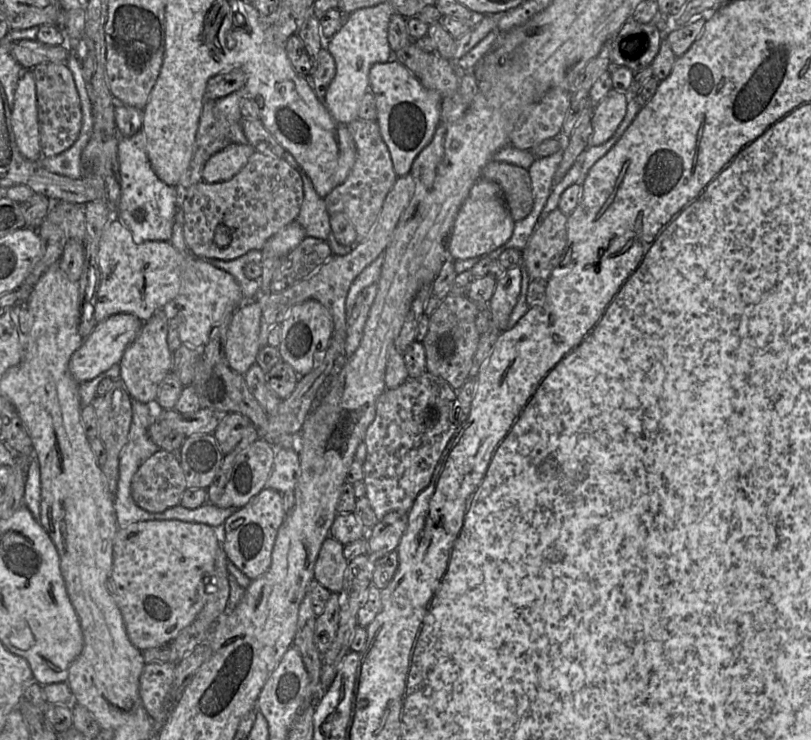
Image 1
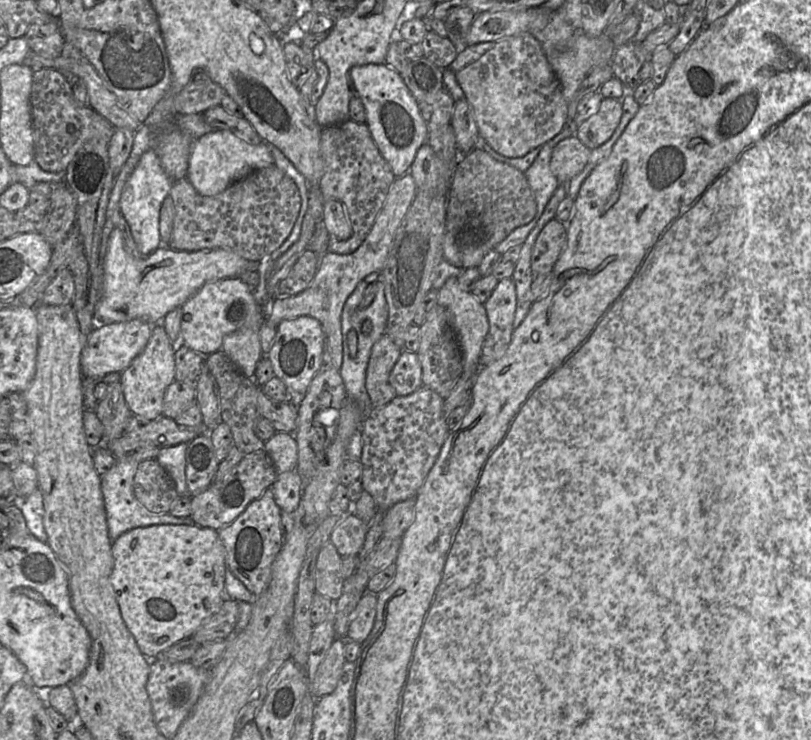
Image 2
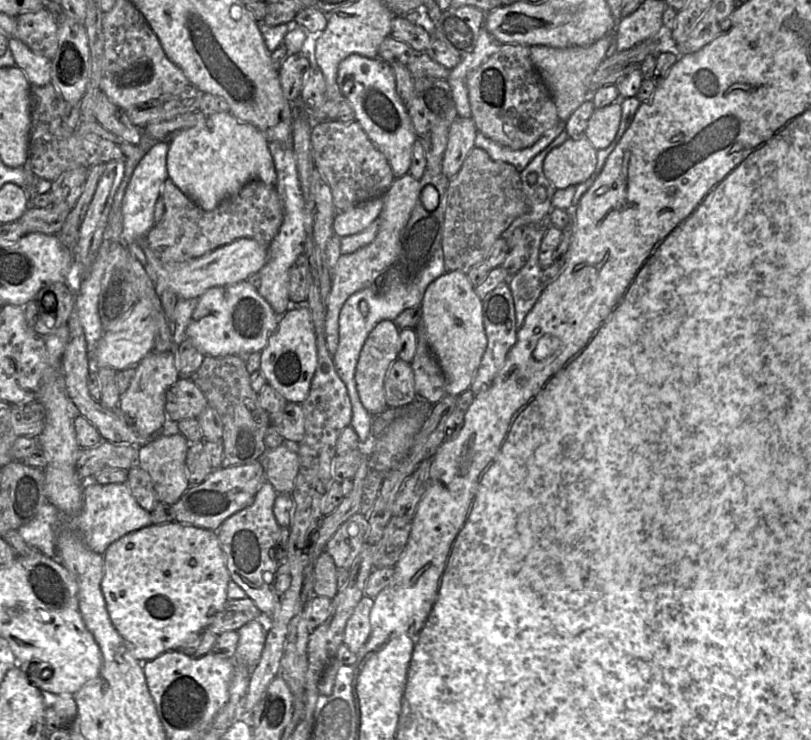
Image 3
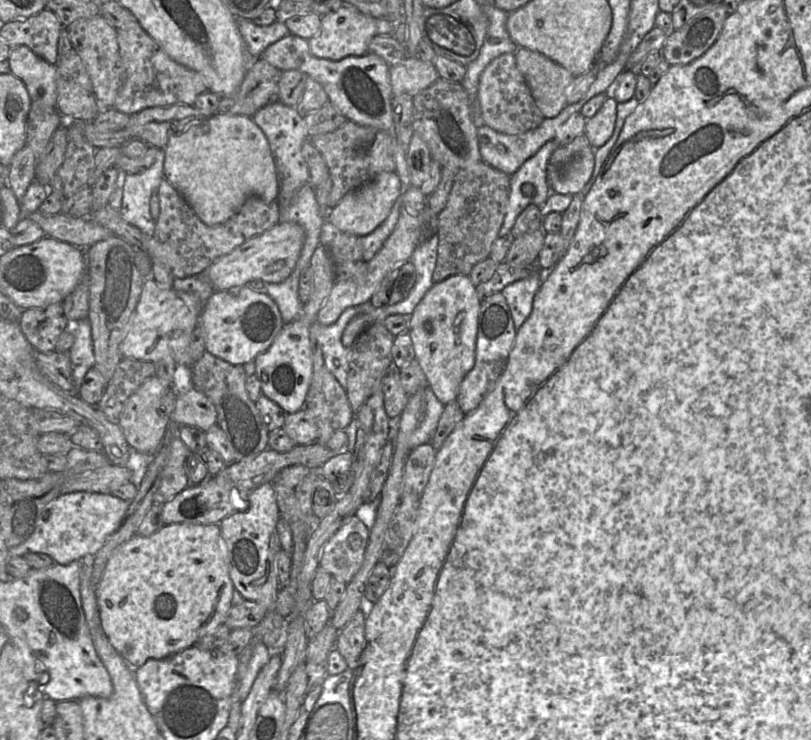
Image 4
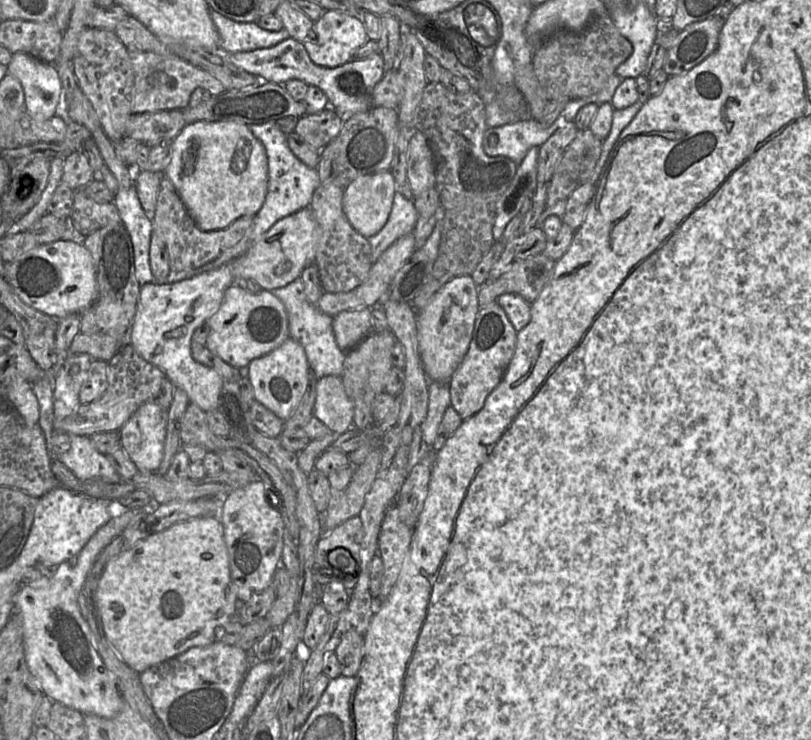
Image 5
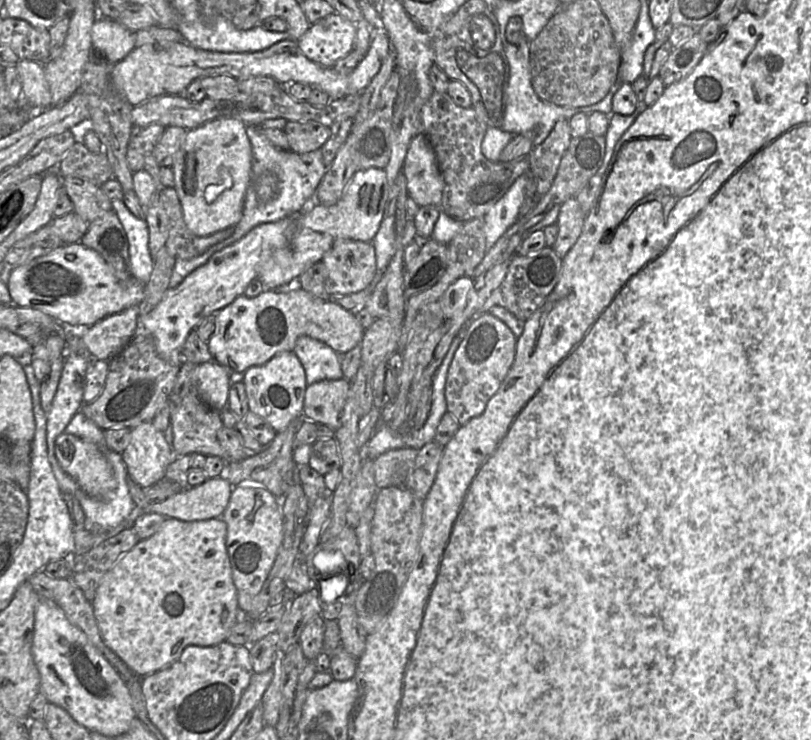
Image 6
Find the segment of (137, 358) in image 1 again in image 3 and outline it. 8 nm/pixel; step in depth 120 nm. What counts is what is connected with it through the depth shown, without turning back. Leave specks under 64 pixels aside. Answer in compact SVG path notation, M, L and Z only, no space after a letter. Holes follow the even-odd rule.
M152 351L137 364L135 375L128 389L120 397L118 411L141 435L159 434L167 420L166 393L178 378L174 351Z

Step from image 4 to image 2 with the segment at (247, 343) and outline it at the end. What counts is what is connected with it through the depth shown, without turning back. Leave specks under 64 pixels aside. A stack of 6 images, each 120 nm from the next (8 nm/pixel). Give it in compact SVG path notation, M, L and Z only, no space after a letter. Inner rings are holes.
M231 277L205 283L182 306L181 329L175 348L186 345L193 351L207 356L221 350L222 342L227 334L242 327L260 327L259 338L262 356L266 355L273 344L276 328L266 322L263 317L263 306L256 303L252 290L239 277Z

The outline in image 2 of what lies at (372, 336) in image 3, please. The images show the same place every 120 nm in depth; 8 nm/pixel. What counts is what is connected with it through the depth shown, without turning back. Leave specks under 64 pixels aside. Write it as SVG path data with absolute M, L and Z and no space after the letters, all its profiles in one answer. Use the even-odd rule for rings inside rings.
M386 333L373 345L365 379L365 387L373 407L382 407L396 396L389 376L402 351Z

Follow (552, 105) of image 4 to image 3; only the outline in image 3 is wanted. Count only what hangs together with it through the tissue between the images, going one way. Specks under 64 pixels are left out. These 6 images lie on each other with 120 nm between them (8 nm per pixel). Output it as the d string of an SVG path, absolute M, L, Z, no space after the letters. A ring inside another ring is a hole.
M608 34L589 46L557 48L547 45L530 47L530 59L548 89L561 121L565 123L572 113L586 100L592 100L589 92L591 78L614 41L614 34Z

